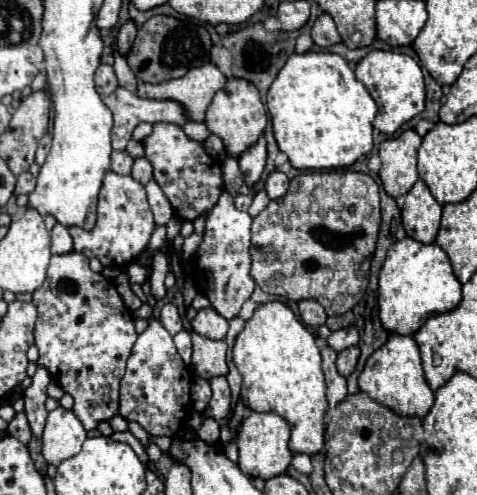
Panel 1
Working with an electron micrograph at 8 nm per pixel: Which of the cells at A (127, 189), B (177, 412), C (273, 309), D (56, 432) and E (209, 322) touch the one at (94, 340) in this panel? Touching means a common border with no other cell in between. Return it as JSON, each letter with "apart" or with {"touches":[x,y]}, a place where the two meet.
{"A":{"touches":[82,254]},"B":{"touches":[124,374]},"C":"apart","D":{"touches":[79,420]},"E":"apart"}

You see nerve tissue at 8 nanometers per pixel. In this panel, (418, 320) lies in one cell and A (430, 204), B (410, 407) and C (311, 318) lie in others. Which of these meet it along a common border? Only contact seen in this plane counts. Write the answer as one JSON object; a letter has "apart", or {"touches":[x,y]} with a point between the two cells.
{"A":{"touches":[419,241]},"B":{"touches":[401,334]},"C":"apart"}

